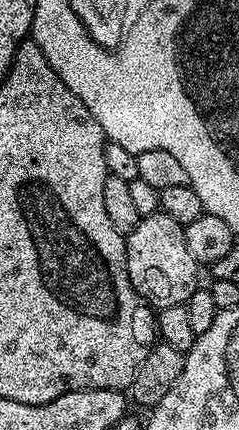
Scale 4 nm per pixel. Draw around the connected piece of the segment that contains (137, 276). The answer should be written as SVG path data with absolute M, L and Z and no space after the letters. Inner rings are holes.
M155 210L152 216L144 215L133 231L126 233L127 269L133 286L140 296L156 309L186 304L200 287L201 266L185 246L184 225L173 222L169 214Z

